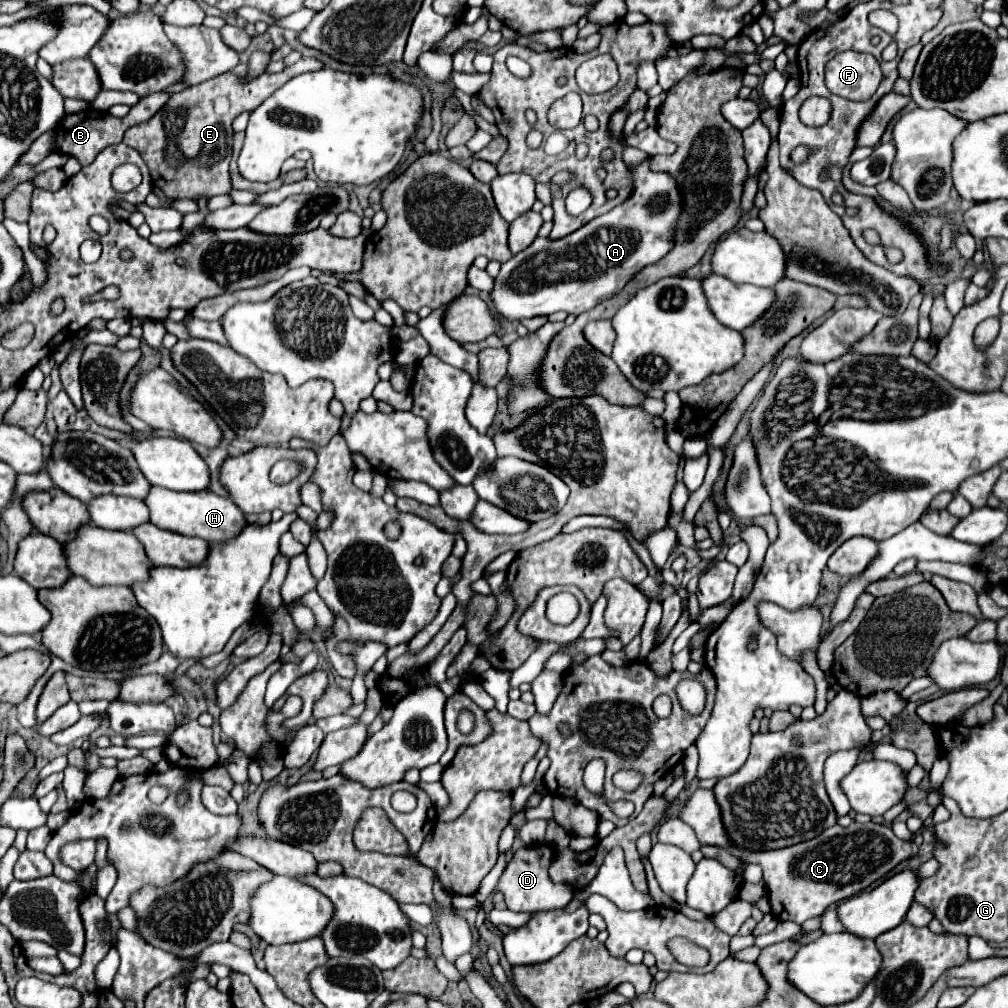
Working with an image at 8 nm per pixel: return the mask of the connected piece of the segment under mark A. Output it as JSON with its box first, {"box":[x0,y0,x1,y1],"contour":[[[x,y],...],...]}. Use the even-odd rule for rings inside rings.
{"box":[490,160,682,322],"contour":[[[650,160],[632,168],[636,188],[624,204],[612,208],[600,218],[594,218],[592,222],[588,222],[588,226],[582,226],[568,238],[560,238],[560,240],[536,238],[524,252],[512,256],[506,264],[502,264],[498,276],[494,278],[494,290],[490,290],[494,312],[502,320],[514,322],[514,320],[524,320],[524,318],[534,318],[534,316],[550,316],[558,310],[578,316],[594,308],[602,300],[608,300],[614,294],[618,294],[624,288],[624,284],[632,280],[644,266],[658,262],[672,250],[674,246],[672,234],[674,234],[676,218],[682,208],[682,196],[678,192],[676,182],[668,174],[652,172],[648,168],[648,162]]]}

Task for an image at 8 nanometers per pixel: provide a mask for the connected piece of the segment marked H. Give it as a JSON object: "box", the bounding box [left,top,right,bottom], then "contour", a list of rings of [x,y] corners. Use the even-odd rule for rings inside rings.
{"box":[144,486,246,542],"contour":[[[150,486],[150,492],[144,498],[144,504],[150,510],[150,522],[152,524],[156,524],[164,530],[170,530],[170,532],[178,532],[178,534],[186,534],[186,536],[198,536],[198,538],[204,538],[208,542],[228,540],[228,538],[240,534],[242,528],[246,526],[242,510],[230,498],[216,496],[208,490],[174,492],[174,490],[164,490],[160,486]]]}

